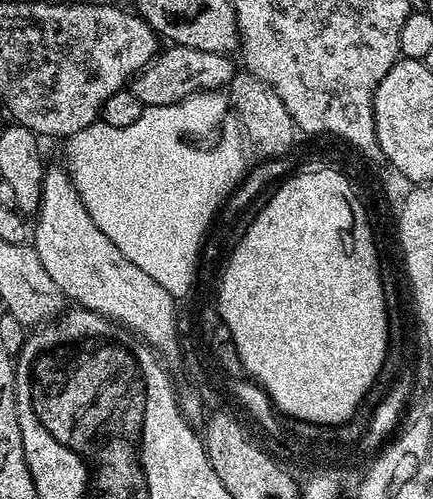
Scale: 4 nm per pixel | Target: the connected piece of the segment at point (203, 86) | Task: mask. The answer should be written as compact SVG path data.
M171 45L164 48L155 60L131 78L129 88L133 95L137 95L137 99L141 99L145 107L181 103L194 93L210 93L230 86L231 79L237 72L237 65L231 60L226 53L197 51L193 47Z

